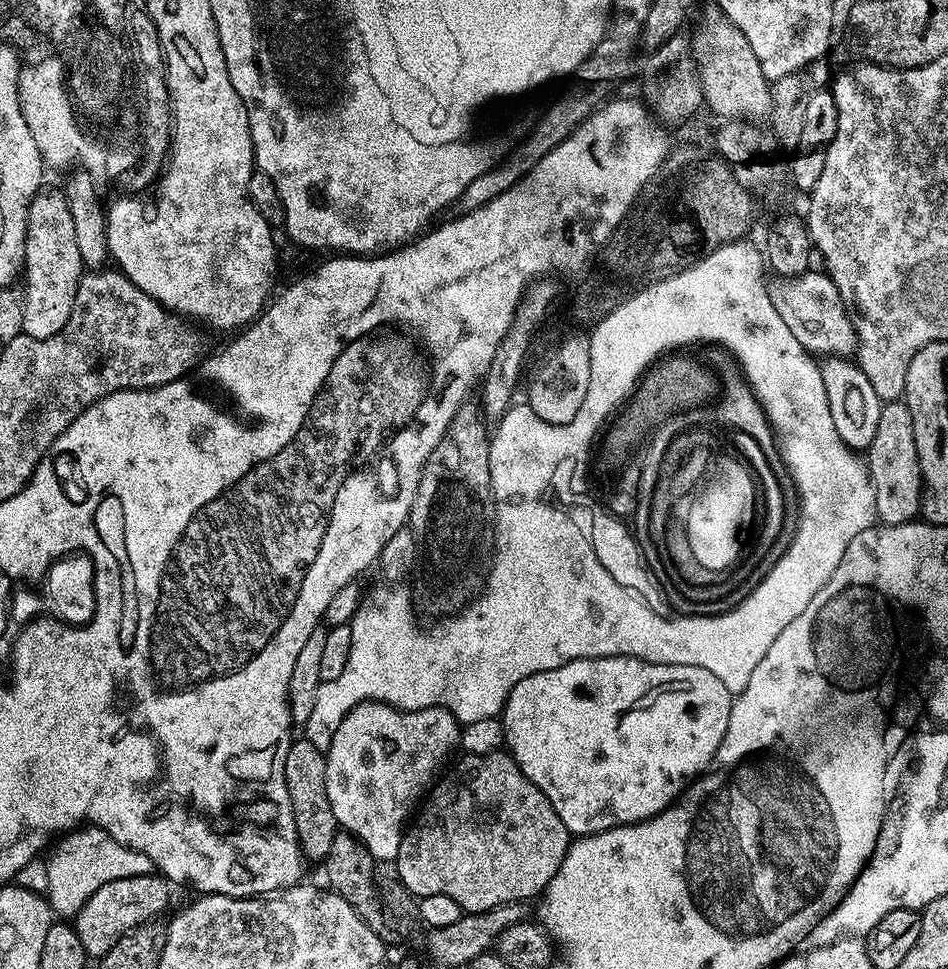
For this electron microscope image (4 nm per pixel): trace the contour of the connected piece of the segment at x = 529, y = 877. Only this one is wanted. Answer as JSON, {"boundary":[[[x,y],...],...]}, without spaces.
{"boundary":[[[507,751],[477,756],[464,754],[459,758],[461,760],[452,769],[449,767],[435,781],[422,807],[407,825],[394,861],[394,876],[413,897],[444,894],[454,898],[464,912],[485,912],[494,906],[528,902],[531,896],[539,897],[568,852],[570,833],[562,818],[558,818],[554,806],[550,806],[550,798],[522,774]]]}

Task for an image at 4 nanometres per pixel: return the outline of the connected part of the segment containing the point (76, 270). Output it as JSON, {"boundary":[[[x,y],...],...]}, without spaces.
{"boundary":[[[63,191],[37,192],[36,197],[30,202],[24,243],[22,287],[26,294],[26,318],[23,335],[45,340],[58,334],[58,330],[66,326],[74,306],[78,282],[85,271],[85,264],[78,254],[70,207],[67,206],[67,198]]]}

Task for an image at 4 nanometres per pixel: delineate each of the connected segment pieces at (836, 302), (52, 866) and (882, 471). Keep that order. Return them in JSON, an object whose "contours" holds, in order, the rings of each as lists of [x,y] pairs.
{"contours":[[[[809,270],[800,276],[773,275],[767,281],[770,302],[778,310],[778,318],[790,326],[790,334],[798,338],[804,351],[816,358],[848,358],[856,350],[856,331],[846,306],[838,294],[838,286],[823,271]]],[[[81,826],[61,835],[47,853],[46,863],[49,874],[46,899],[53,913],[60,918],[75,917],[76,912],[86,906],[86,898],[90,898],[90,894],[94,894],[100,886],[106,886],[106,882],[151,876],[154,872],[146,854],[138,854],[138,850],[122,846],[122,842],[110,838],[106,830],[95,826]]],[[[888,402],[878,414],[874,442],[866,450],[866,463],[874,490],[876,519],[881,525],[911,524],[921,515],[924,479],[920,473],[918,446],[910,410],[902,402]]]]}

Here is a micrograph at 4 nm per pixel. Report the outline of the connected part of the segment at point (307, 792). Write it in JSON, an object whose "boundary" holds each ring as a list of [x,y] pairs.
{"boundary":[[[303,738],[293,739],[286,754],[284,777],[294,810],[294,826],[298,830],[300,851],[303,852],[305,861],[322,862],[330,854],[330,842],[334,842],[338,831],[334,810],[326,794],[326,753],[318,750],[314,742]]]}

